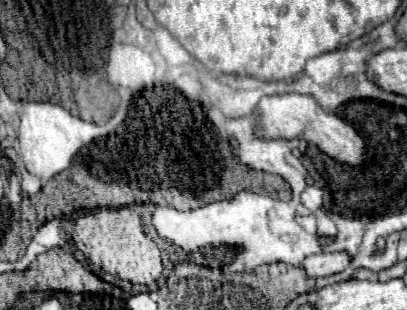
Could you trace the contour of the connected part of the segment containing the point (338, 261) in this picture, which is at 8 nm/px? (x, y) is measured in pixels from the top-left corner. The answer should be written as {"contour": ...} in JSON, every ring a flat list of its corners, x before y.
{"contour":[[320,253,320,255,306,257,302,263,302,269,306,271,308,277,318,279,346,269,348,263,350,263,350,257,346,253]]}

